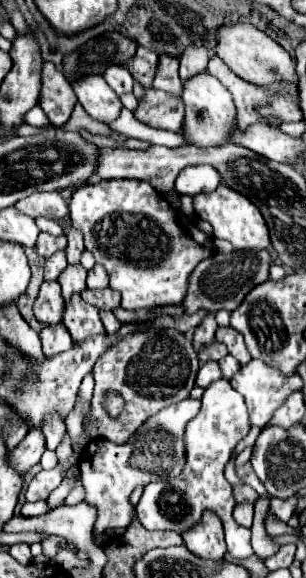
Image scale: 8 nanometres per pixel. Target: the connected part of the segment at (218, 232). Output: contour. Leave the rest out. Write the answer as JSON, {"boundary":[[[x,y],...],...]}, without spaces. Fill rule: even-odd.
{"boundary":[[[220,184],[214,192],[194,196],[194,212],[198,218],[206,220],[214,228],[214,238],[228,240],[234,250],[268,250],[270,248],[270,232],[260,214],[260,210],[242,194],[232,188]]]}

